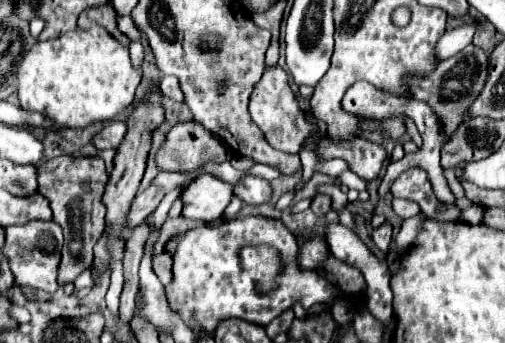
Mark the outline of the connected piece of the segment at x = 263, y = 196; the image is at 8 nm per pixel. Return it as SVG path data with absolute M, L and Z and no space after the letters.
M246 176L238 186L234 186L234 194L240 196L246 204L266 204L272 198L272 184L258 176Z

